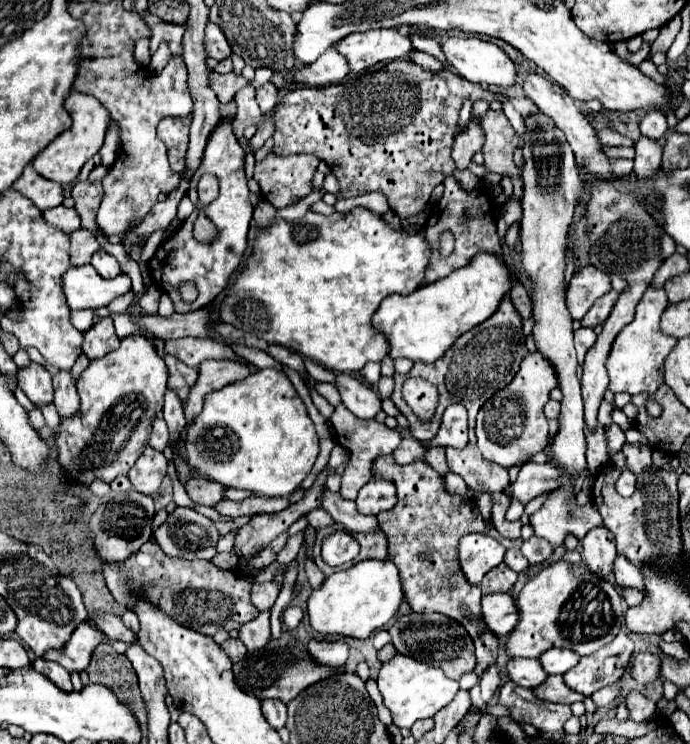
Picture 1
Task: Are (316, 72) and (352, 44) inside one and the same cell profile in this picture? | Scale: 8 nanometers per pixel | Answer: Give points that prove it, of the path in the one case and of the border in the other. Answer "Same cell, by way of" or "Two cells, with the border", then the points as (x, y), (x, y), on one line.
Two cells, with the border (334, 47), (337, 51), (339, 51), (339, 53), (342, 53), (347, 58), (347, 61), (349, 62), (351, 75)

